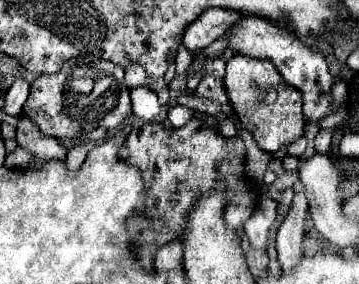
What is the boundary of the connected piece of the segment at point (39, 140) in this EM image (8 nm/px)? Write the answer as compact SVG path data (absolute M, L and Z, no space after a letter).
M24 114L20 116L20 124L16 130L16 142L18 142L18 146L26 148L30 152L30 156L34 158L32 168L40 168L44 162L54 160L54 158L64 160L64 156L66 156L64 146L58 140L44 136L38 130L38 126Z

